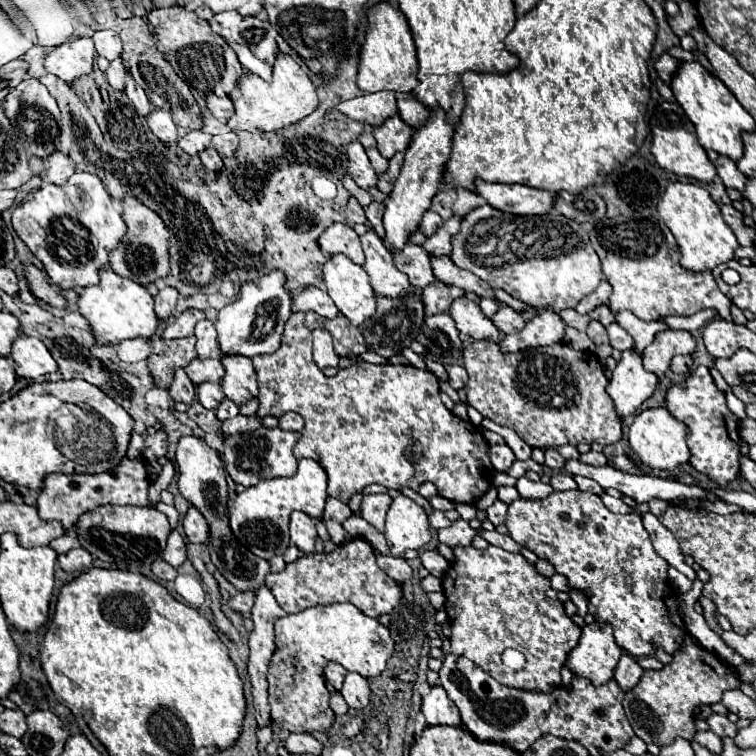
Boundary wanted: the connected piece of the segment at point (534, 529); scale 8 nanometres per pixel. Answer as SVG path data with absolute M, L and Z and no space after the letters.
M572 489L550 493L544 499L512 501L508 505L506 527L510 537L518 545L528 547L540 559L548 561L556 569L556 573L568 579L568 585L572 589L588 591L588 613L594 615L596 623L608 623L614 627L614 639L622 651L630 653L632 657L650 657L656 653L656 649L664 649L666 653L674 655L678 647L682 647L684 639L692 639L694 643L698 643L680 617L678 591L668 581L670 565L652 549L648 531L644 529L642 517L638 513L616 515L602 505L602 499L598 495Z

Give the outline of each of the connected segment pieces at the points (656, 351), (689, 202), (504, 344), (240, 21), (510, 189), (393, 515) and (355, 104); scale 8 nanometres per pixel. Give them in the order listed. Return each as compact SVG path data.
M662 331L656 333L654 341L642 351L642 363L646 371L664 375L670 367L674 355L692 355L696 341L688 331Z
M670 183L660 205L660 219L668 225L676 243L680 247L682 259L680 265L688 271L712 271L716 265L734 259L734 251L738 249L738 241L734 231L722 219L718 203L712 201L710 193L694 183Z
M540 309L520 333L500 337L498 345L502 353L516 353L520 349L546 347L546 345L560 343L562 337L564 337L564 323L558 317L558 313Z
M224 11L210 19L210 27L234 49L234 53L238 55L238 61L246 71L256 73L266 81L272 77L272 65L278 53L278 45L276 45L278 33L268 21L260 21L258 17L242 17L236 11Z
M478 179L476 193L492 207L514 215L546 215L554 207L552 193L526 185L502 185Z
M404 495L396 497L386 513L384 537L392 557L404 557L408 549L426 547L432 533L424 509Z
M378 91L378 93L360 95L356 99L342 101L338 105L338 109L346 117L350 117L354 121L360 121L364 125L372 125L372 127L382 125L388 117L398 113L394 91Z

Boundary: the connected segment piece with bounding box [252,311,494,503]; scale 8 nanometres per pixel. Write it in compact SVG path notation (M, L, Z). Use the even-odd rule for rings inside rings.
M302 311L290 315L282 333L280 349L272 355L258 355L252 363L260 385L260 407L256 415L280 417L288 411L302 415L304 429L294 455L310 457L324 467L328 475L326 493L330 497L348 503L354 493L360 493L370 483L380 483L388 489L408 487L418 491L422 483L432 481L438 487L438 495L454 503L476 503L492 487L494 467L488 457L488 441L472 423L458 419L442 405L434 373L412 365L372 365L356 361L354 365L342 369L336 377L326 377L312 361L312 335L310 329L304 327Z

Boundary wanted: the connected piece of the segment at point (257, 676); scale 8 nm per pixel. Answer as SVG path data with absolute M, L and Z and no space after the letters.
M264 585L256 591L256 601L252 607L252 621L254 621L254 631L250 633L250 661L248 661L248 675L252 681L252 695L254 695L254 715L256 715L256 725L258 729L270 725L270 705L268 705L268 683L266 683L266 673L268 673L268 661L274 653L274 621L278 617L284 617L286 613L282 611L282 607L276 603L274 595L270 593L270 589Z

